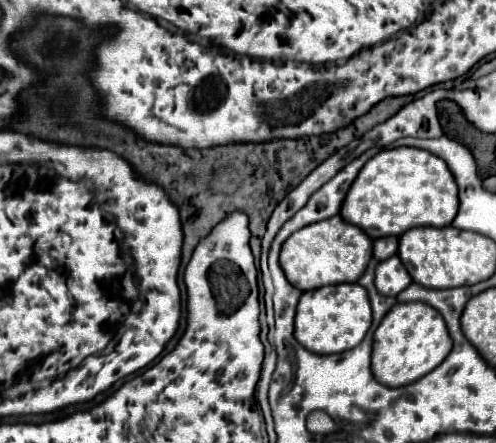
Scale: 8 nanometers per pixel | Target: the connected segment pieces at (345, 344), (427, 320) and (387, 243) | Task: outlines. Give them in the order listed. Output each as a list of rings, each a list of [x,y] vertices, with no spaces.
[[[341,283],[313,289],[301,295],[295,315],[295,339],[311,353],[341,353],[361,343],[371,327],[371,305],[367,291],[359,283]]]
[[[397,303],[383,317],[381,325],[373,335],[373,355],[371,371],[373,377],[385,387],[403,387],[409,385],[429,371],[433,371],[451,351],[453,341],[447,333],[443,317],[425,303]]]
[[[381,237],[381,239],[375,239],[373,241],[373,257],[377,261],[385,261],[389,257],[393,257],[397,253],[397,237]]]

